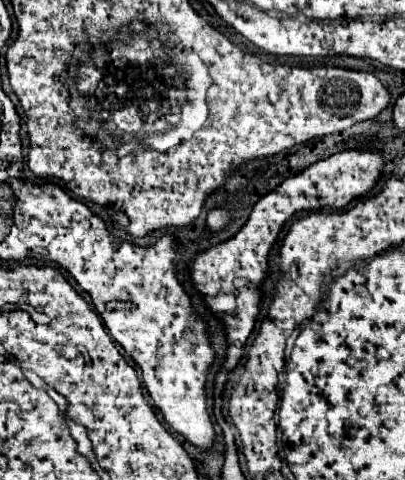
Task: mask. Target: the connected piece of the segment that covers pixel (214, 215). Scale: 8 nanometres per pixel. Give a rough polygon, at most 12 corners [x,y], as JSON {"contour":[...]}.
{"contour":[[211,210],[207,226],[211,232],[225,228],[227,210]]}

